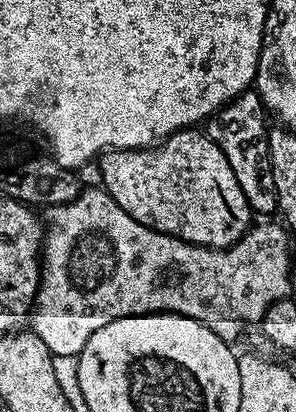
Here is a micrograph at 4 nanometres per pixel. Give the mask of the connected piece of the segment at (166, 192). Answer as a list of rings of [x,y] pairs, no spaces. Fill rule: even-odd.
[[[200,130],[175,132],[157,147],[160,152],[152,152],[152,208],[124,204],[122,210],[147,228],[191,244],[229,248],[240,241],[253,227],[254,213],[220,147]]]

